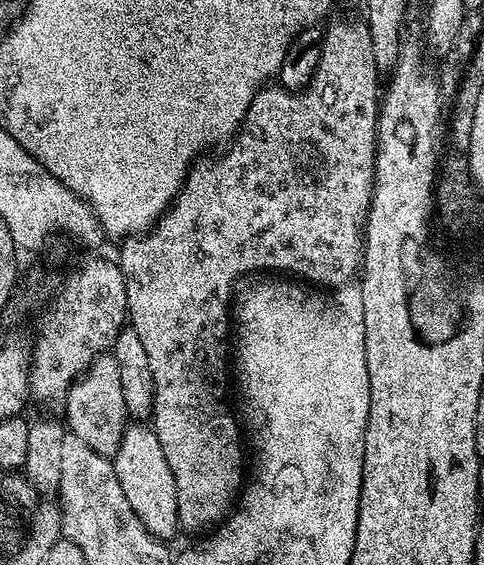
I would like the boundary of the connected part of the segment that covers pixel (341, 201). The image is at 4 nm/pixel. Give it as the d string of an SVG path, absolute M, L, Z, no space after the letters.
M359 17L359 19L335 19L331 24L326 24L323 33L323 48L321 49L321 61L317 73L309 81L309 85L303 88L302 91L287 91L278 85L268 85L259 91L253 97L253 101L249 105L249 109L245 113L243 123L239 130L235 132L233 138L226 144L225 149L220 153L216 159L207 159L208 157L200 157L191 165L190 171L187 173L187 179L183 182L183 188L179 190L178 197L171 202L167 212L155 222L154 227L149 231L144 231L142 235L130 236L118 244L119 255L117 254L117 262L121 273L125 277L125 295L127 297L127 318L130 327L135 330L137 337L141 337L141 345L145 349L146 355L149 356L149 373L153 373L153 409L151 410L150 422L153 424L155 432L157 433L157 441L161 441L161 449L165 453L165 461L169 461L169 469L173 473L173 485L177 485L177 517L179 518L179 526L184 532L186 531L203 531L214 528L216 525L222 524L223 520L227 518L229 512L232 510L233 504L236 502L237 496L240 494L241 488L245 483L245 467L243 471L243 447L241 442L241 427L237 422L237 415L231 412L231 407L227 404L227 379L229 383L229 363L227 367L227 310L232 310L233 307L233 292L236 290L237 284L250 271L259 271L255 273L290 273L295 277L302 277L308 284L318 285L323 289L334 289L343 286L345 283L350 283L356 278L357 272L360 270L363 262L363 237L365 234L365 220L367 217L367 207L371 203L371 189L375 185L375 132L377 130L377 120L379 117L379 104L381 102L381 79L375 70L375 62L373 61L373 41L369 37L369 29L367 28L366 18Z

